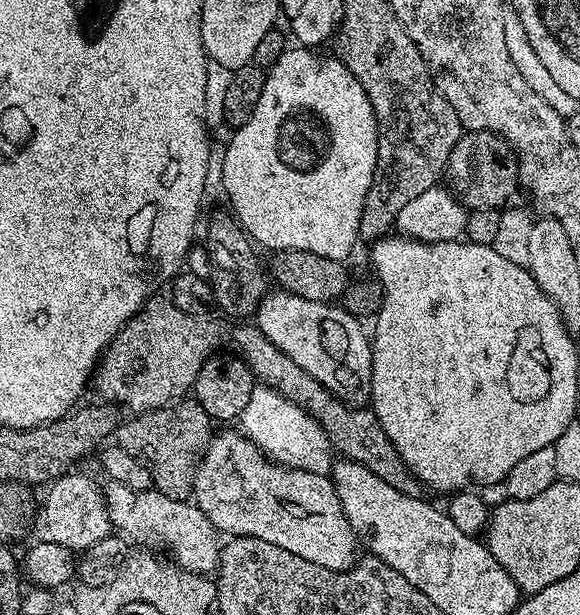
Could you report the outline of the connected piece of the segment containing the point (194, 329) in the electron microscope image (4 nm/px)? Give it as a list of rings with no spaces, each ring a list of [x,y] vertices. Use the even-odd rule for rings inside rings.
[[[153,298],[148,300],[134,315],[120,327],[120,332],[109,342],[100,357],[94,372],[94,388],[101,392],[107,403],[129,408],[129,413],[153,412],[155,408],[166,408],[177,400],[185,399],[193,391],[198,370],[211,356],[221,351],[228,340],[228,328],[220,320],[208,316],[186,314],[174,306],[171,298]]]

